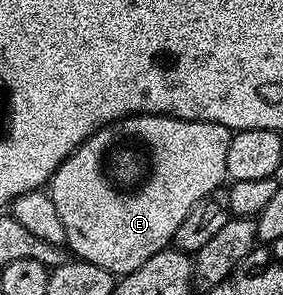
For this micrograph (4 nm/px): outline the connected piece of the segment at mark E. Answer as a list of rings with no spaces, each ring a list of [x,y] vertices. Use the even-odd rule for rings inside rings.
[[[135,114],[131,118],[123,118],[120,122],[113,122],[110,126],[104,126],[81,143],[79,149],[71,152],[63,160],[63,164],[58,168],[48,183],[47,192],[55,204],[55,209],[59,212],[59,220],[63,220],[67,246],[70,251],[74,250],[76,257],[83,262],[99,264],[99,268],[107,268],[114,276],[124,276],[135,272],[151,256],[155,256],[160,250],[166,249],[172,243],[175,232],[179,232],[179,224],[183,224],[183,219],[199,200],[203,200],[208,194],[222,185],[221,181],[227,178],[227,148],[231,144],[234,131],[228,130],[223,124],[218,122],[192,122],[182,118],[168,118],[166,114]]]

